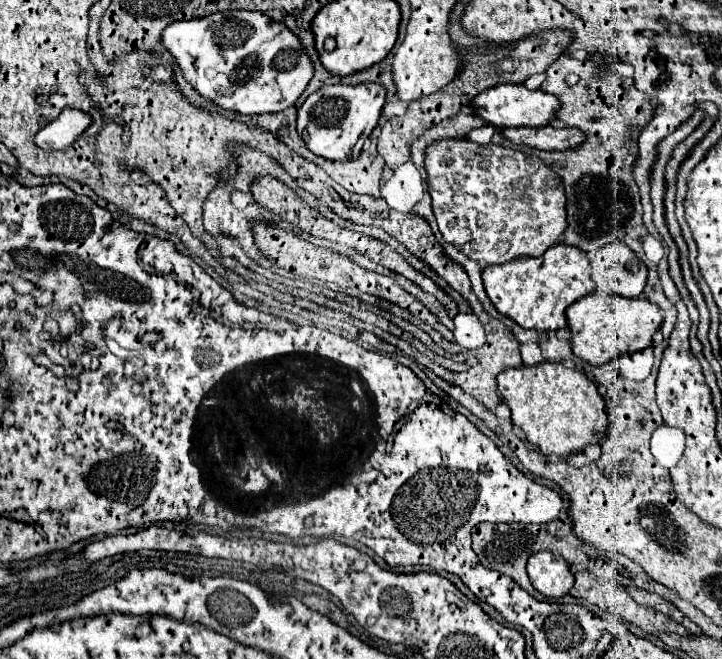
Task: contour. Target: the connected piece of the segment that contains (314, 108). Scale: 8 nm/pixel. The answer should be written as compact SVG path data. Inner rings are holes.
M376 83L368 85L330 85L312 93L304 105L298 109L298 135L304 139L306 147L330 161L350 161L362 151L364 141L370 137L378 125L380 111L384 105L386 89Z

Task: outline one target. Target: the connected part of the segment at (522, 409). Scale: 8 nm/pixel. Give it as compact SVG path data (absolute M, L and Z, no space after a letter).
M540 363L536 367L518 367L518 369L508 369L506 373L500 373L498 377L498 393L502 401L508 405L512 413L512 423L522 429L526 439L540 449L542 455L546 457L560 457L566 459L568 455L578 455L590 445L602 443L606 439L606 401L598 393L596 385L586 379L584 373L568 369L562 363Z

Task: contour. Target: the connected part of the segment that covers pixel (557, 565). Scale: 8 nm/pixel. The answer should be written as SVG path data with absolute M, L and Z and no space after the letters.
M534 553L526 569L532 585L548 599L562 599L574 585L574 575L560 555Z

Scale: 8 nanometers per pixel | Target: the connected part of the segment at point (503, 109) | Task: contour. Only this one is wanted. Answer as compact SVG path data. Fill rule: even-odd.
M524 85L490 87L482 93L478 93L470 105L472 105L476 117L480 117L484 123L494 125L498 129L504 129L504 127L542 127L554 119L554 113L558 109L556 97L546 95L540 89L536 89L536 91L524 89Z

